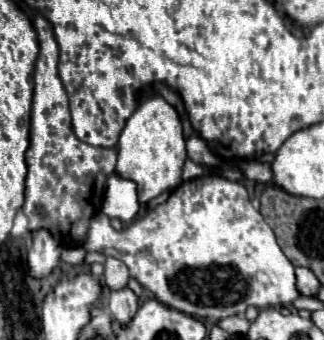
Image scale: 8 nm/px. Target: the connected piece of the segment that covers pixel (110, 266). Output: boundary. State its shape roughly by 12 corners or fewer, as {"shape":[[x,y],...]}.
{"shape":[[106,257],[104,281],[110,289],[128,285],[128,267]]}

